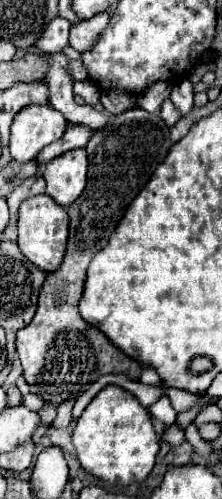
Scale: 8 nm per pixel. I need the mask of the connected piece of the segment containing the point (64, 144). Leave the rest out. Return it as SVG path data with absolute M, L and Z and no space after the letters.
M70 125L64 133L62 139L58 139L56 143L44 147L44 151L40 151L40 155L36 157L40 163L48 163L50 159L66 153L66 151L72 151L72 149L78 149L78 147L86 147L86 143L90 141L90 137L94 135L94 131L90 127L84 127L84 125Z

